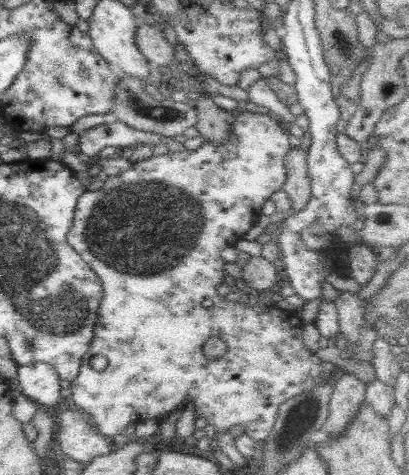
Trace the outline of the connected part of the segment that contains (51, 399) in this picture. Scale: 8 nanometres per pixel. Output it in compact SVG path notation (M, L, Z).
M34 362L17 367L17 377L22 393L27 395L40 408L54 410L58 403L65 403L66 393L60 387L60 378L56 370L44 362Z

